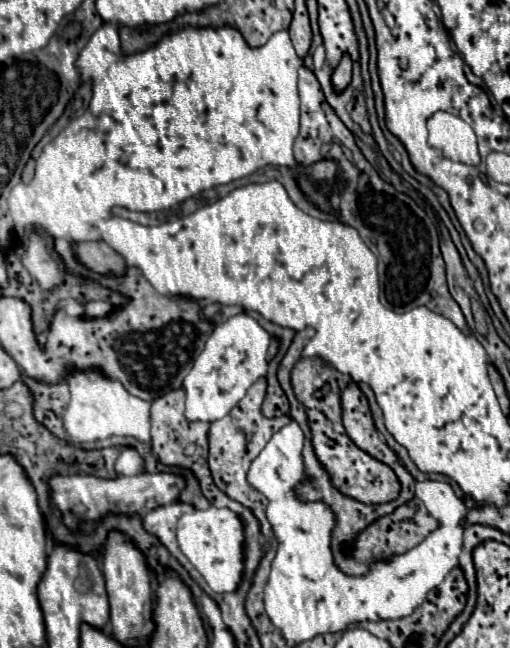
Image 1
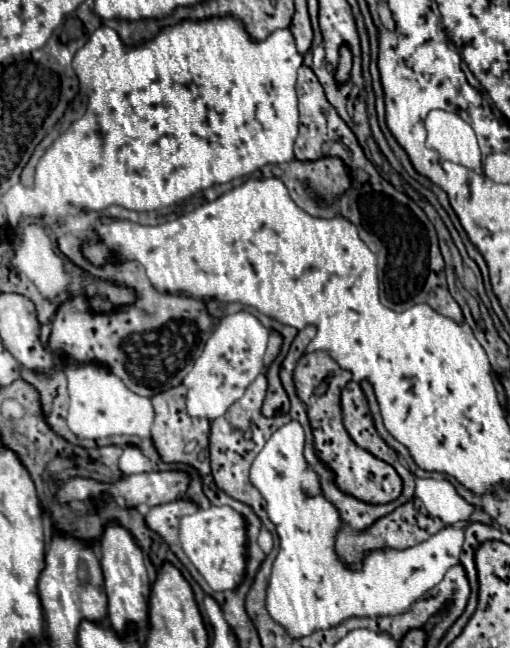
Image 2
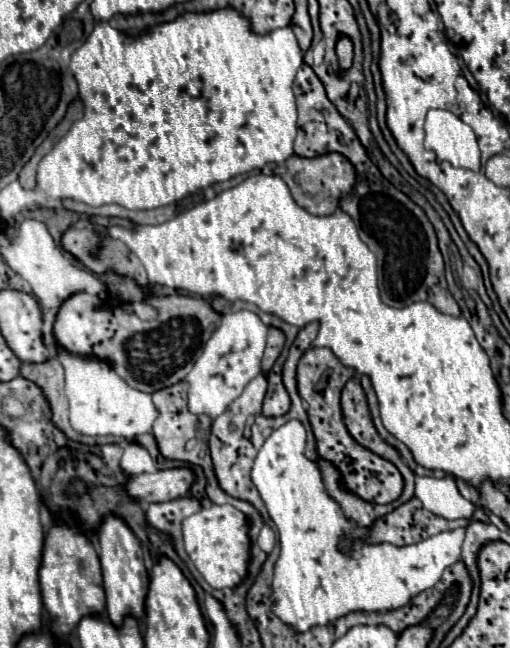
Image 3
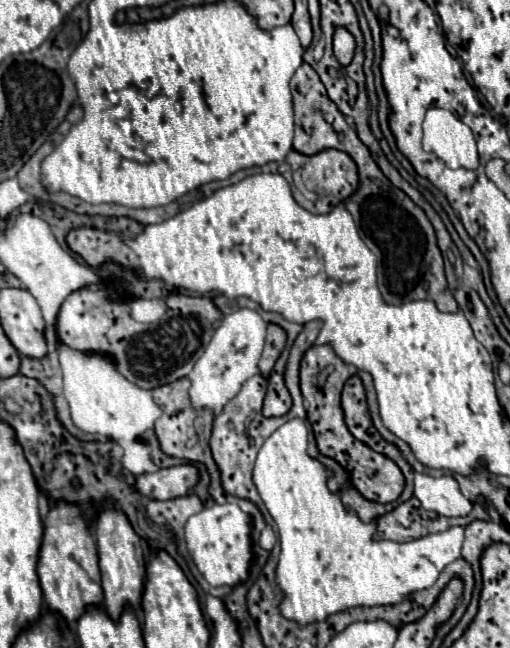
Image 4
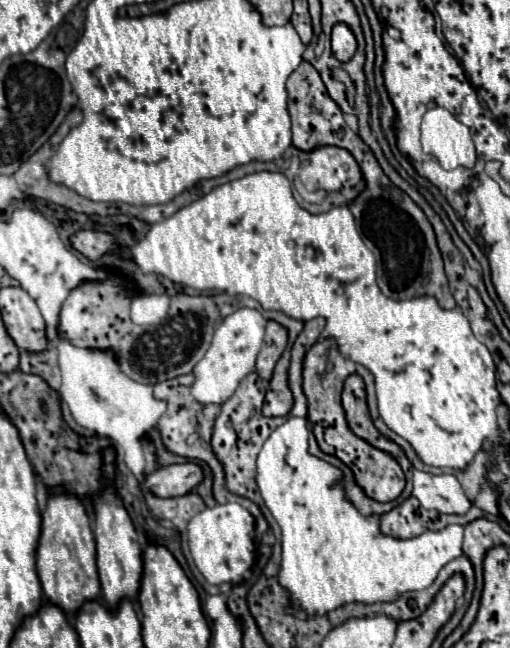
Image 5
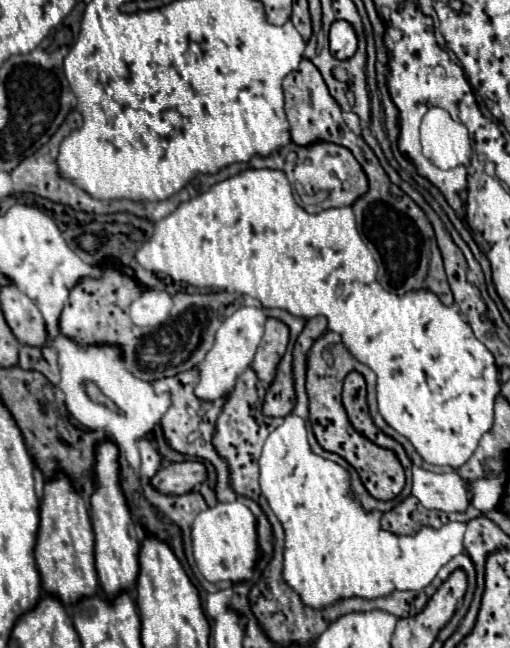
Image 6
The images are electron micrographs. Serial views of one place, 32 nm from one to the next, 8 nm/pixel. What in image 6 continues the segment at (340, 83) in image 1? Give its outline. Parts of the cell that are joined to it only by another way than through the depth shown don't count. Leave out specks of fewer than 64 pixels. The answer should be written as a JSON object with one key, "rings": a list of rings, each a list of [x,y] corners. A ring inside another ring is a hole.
{"rings":[[[338,20],[332,24],[332,28],[330,28],[330,52],[334,58],[338,58],[338,60],[352,58],[356,52],[356,44],[358,44],[356,32],[348,22]]]}

